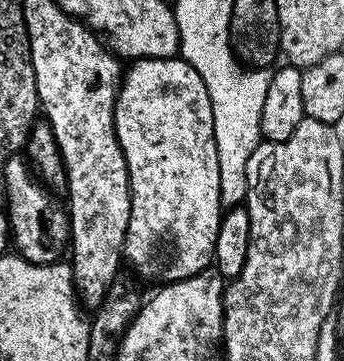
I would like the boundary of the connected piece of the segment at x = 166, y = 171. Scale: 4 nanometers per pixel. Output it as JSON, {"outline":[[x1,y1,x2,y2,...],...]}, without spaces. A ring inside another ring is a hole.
{"outline":[[182,58,137,60,123,73,116,98,116,137,128,163,132,188,130,222,124,256,148,280,175,284,203,272,214,260,214,242,222,215,218,182,218,146,214,142,214,110,202,74]]}

